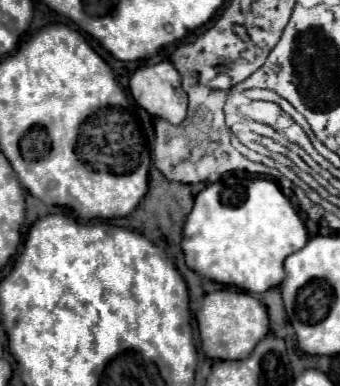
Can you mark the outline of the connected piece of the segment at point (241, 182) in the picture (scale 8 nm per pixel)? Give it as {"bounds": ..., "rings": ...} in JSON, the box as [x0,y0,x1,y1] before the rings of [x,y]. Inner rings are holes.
{"bounds":[181,176,309,292],"rings":[[[225,176],[219,182],[209,184],[195,196],[195,206],[183,226],[181,248],[185,252],[187,266],[195,270],[199,276],[205,276],[221,284],[237,286],[245,292],[265,292],[281,284],[281,280],[285,278],[285,258],[301,250],[307,244],[307,240],[309,236],[304,222],[273,180]]]}

